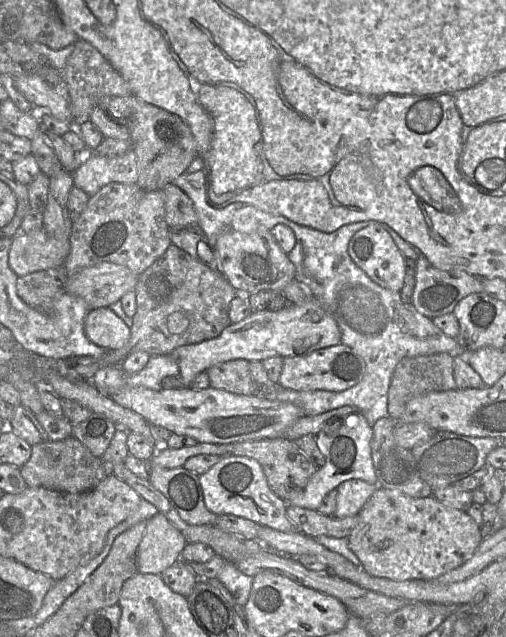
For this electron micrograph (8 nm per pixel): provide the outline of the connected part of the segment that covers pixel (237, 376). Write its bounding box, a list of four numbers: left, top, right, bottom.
[206,359,256,395]

